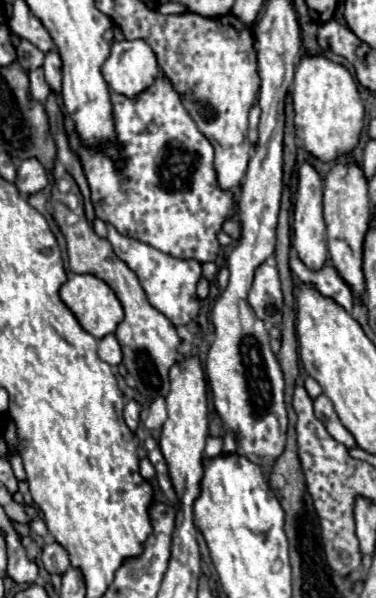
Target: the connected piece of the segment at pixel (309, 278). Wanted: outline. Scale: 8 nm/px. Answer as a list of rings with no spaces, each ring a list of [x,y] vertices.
[[[291,256],[289,259],[290,269],[292,273],[296,273],[296,277],[304,283],[312,283],[316,285],[316,289],[326,295],[332,297],[338,305],[342,305],[348,313],[352,311],[354,305],[354,295],[352,289],[348,287],[348,283],[344,283],[344,279],[340,279],[340,273],[336,271],[336,267],[332,267],[332,261],[326,261],[326,265],[318,271],[308,269],[297,256]]]

